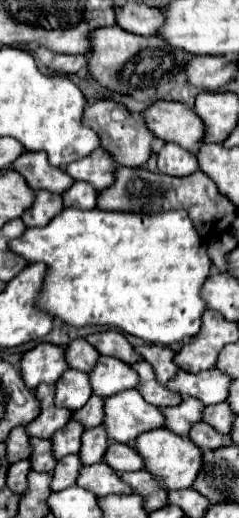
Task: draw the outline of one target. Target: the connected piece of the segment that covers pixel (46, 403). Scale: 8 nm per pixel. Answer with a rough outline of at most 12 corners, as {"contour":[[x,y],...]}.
{"contour":[[41,383],[41,413],[27,425],[31,437],[53,437],[71,411],[55,405],[55,387]]}

